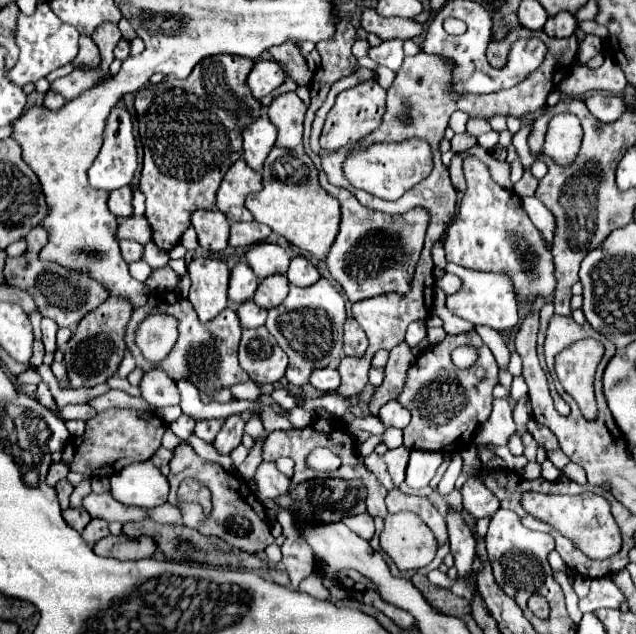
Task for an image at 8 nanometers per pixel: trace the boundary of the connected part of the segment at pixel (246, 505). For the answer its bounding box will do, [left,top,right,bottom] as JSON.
[167,445,275,553]

